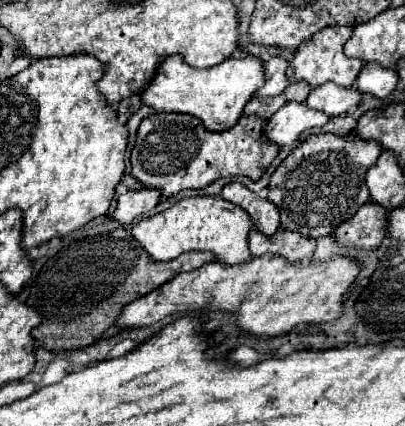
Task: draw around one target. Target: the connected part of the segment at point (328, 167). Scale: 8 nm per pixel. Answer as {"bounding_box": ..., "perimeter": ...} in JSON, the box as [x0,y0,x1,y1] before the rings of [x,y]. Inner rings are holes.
{"bounding_box":[268,135,382,239],"perimeter":[[[310,135],[270,177],[268,199],[280,209],[280,227],[312,239],[334,233],[342,221],[348,221],[366,201],[370,201],[366,171],[378,161],[380,153],[382,147],[376,141],[364,141],[358,135]]]}

